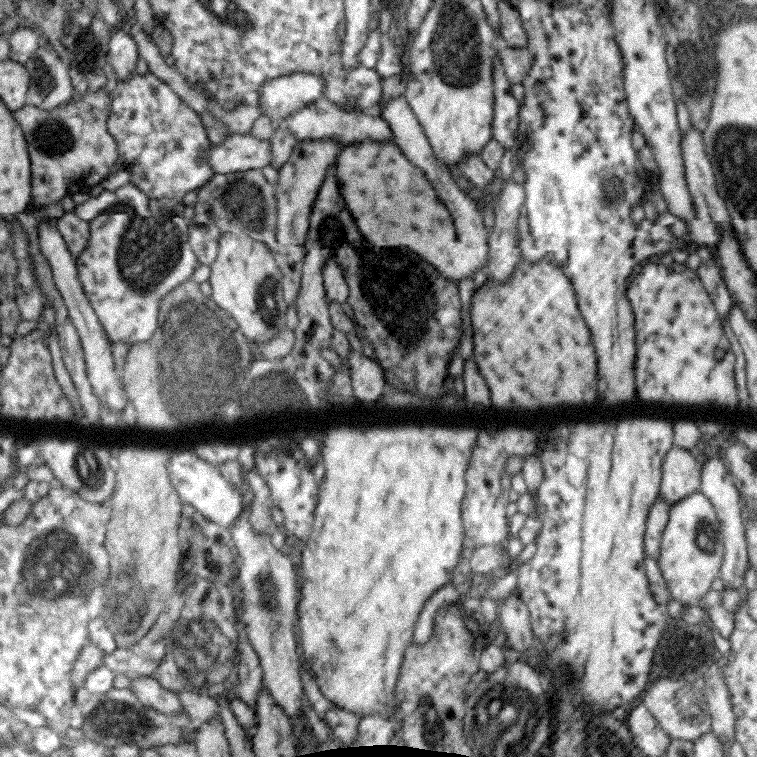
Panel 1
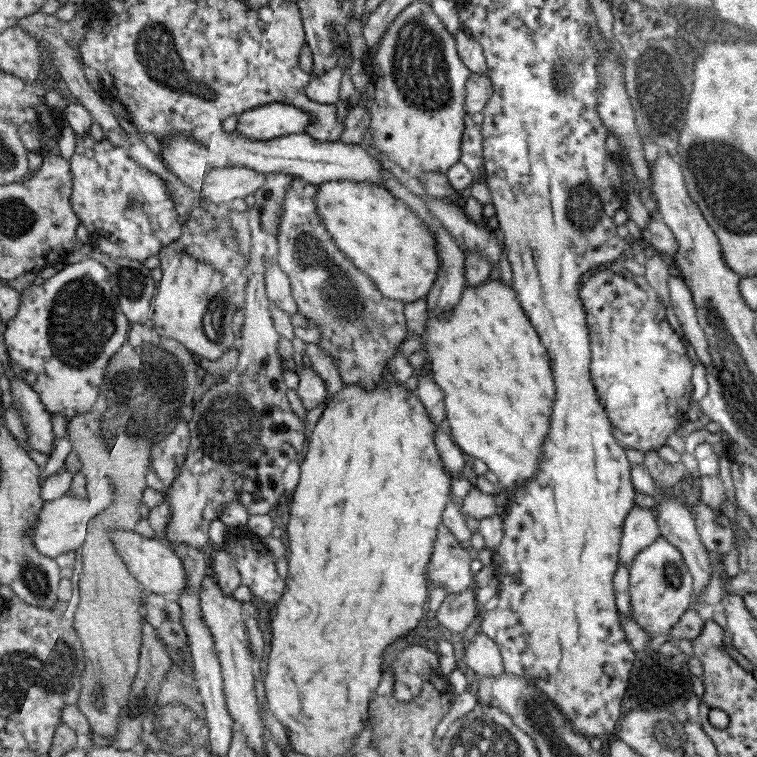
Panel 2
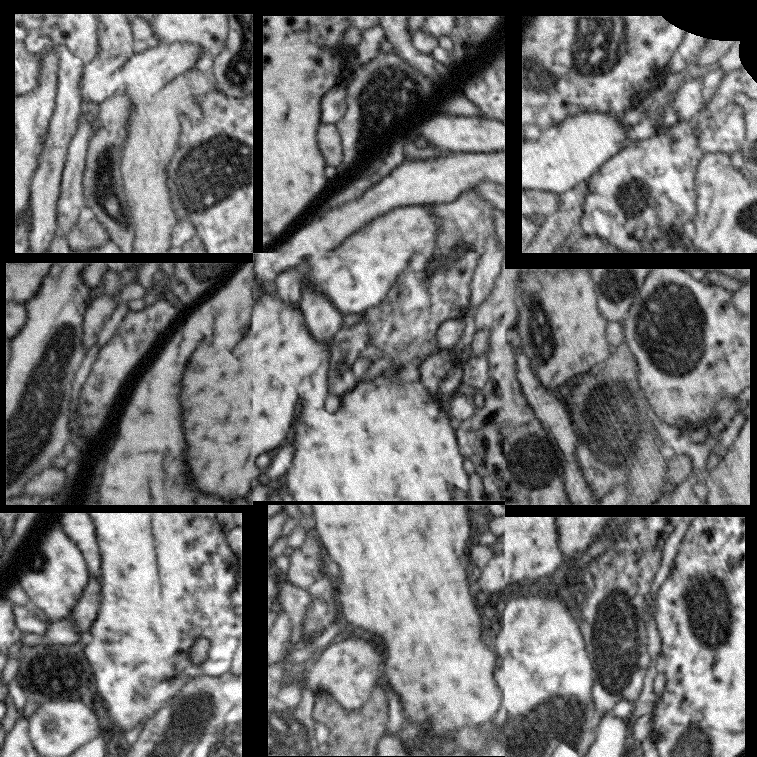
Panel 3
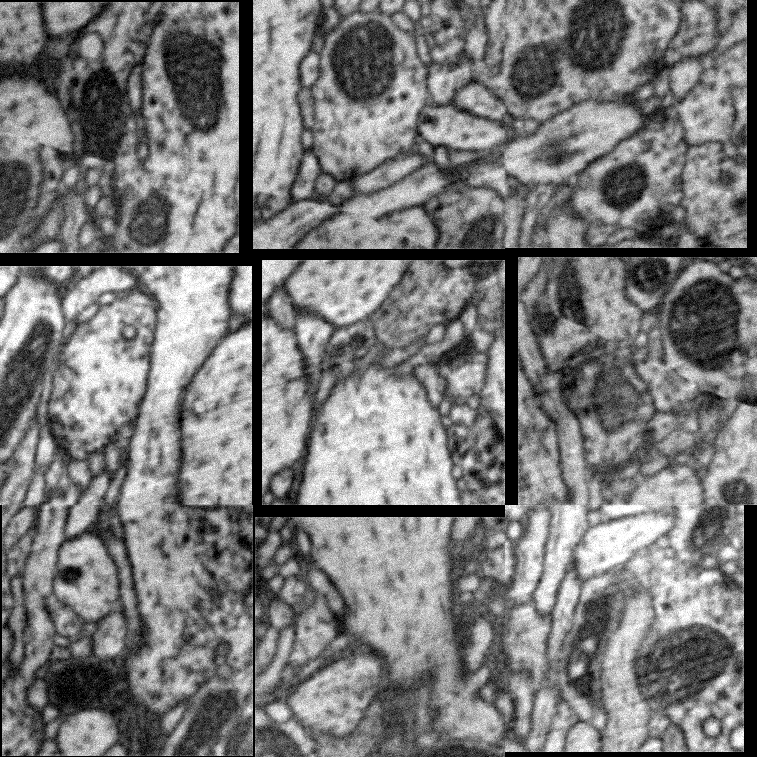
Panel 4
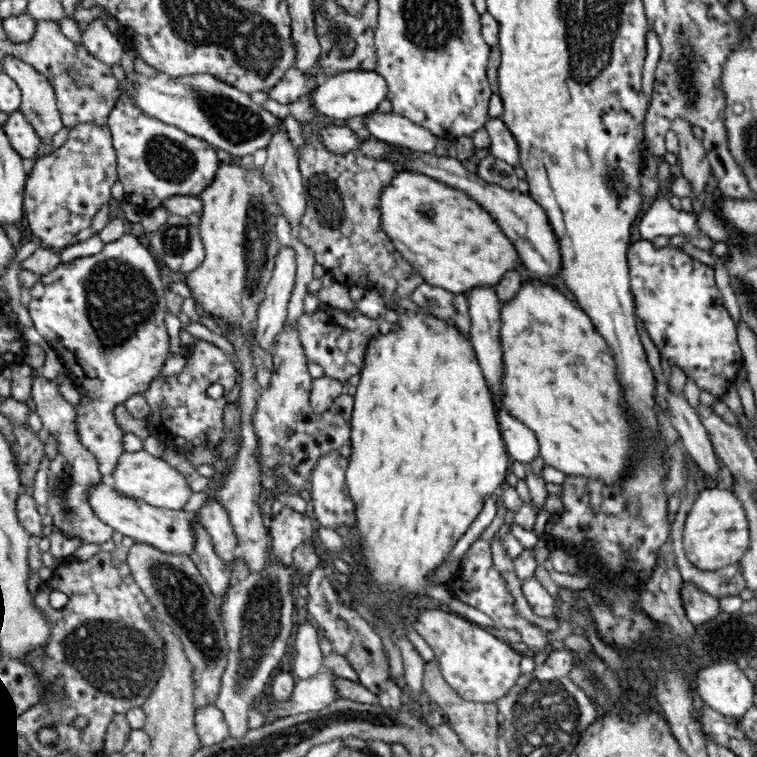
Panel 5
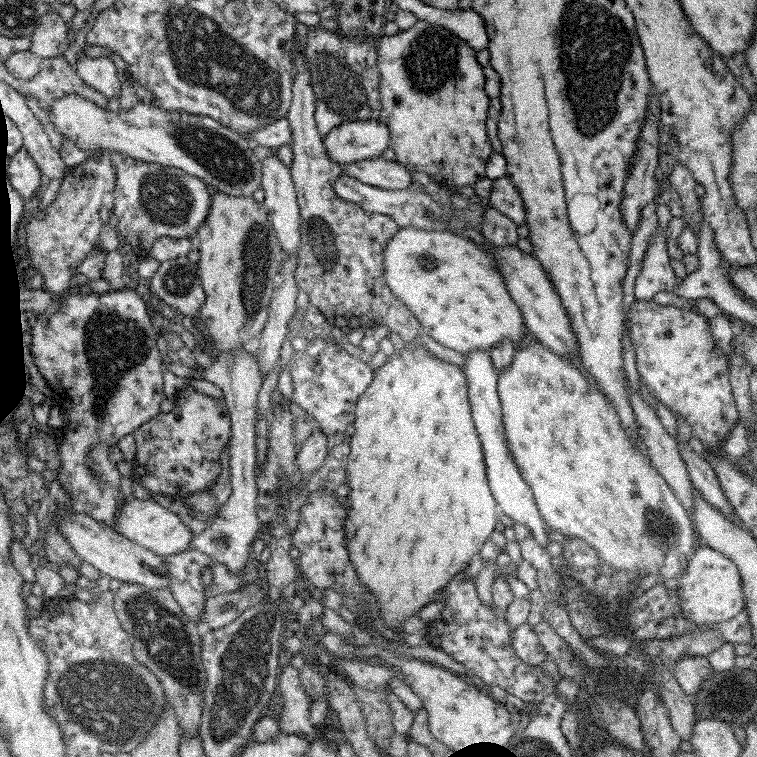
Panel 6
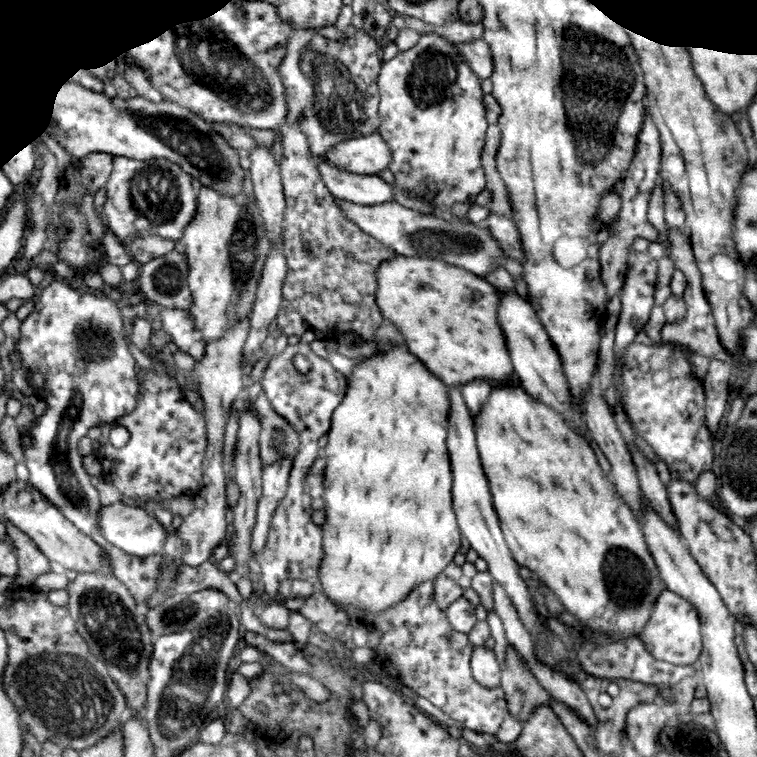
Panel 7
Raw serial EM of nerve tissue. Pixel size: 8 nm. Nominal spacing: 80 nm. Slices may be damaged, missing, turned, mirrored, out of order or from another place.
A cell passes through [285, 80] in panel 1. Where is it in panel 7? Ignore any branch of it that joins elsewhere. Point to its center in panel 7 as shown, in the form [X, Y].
[368, 155]

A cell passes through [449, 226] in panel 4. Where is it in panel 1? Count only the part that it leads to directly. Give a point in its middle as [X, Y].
[414, 321]

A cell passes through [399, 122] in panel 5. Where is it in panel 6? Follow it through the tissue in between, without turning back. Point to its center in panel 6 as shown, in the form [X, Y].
[386, 174]

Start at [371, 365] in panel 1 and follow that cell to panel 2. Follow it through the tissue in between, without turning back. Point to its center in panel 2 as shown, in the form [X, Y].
[312, 390]

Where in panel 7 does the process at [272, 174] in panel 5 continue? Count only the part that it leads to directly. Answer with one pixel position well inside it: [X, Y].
[266, 176]

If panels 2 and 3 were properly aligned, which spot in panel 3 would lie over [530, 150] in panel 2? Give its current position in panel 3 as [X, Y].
[268, 199]

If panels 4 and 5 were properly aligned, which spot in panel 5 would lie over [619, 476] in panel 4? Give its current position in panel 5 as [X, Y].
[186, 457]

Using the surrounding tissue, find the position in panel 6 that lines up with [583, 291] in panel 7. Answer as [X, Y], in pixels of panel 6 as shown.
[597, 255]

